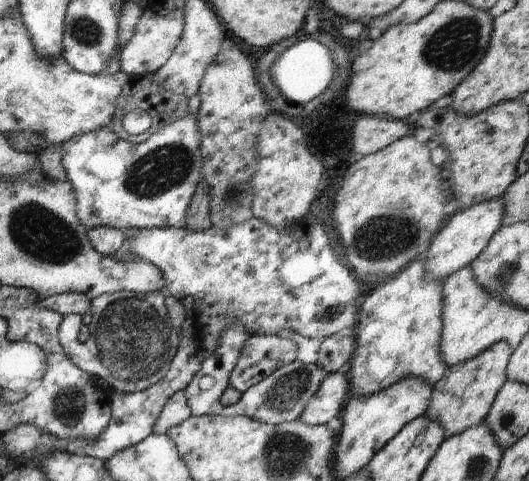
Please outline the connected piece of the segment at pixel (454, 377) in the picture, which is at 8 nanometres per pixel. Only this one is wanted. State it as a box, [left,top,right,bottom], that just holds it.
[425,342,512,439]

